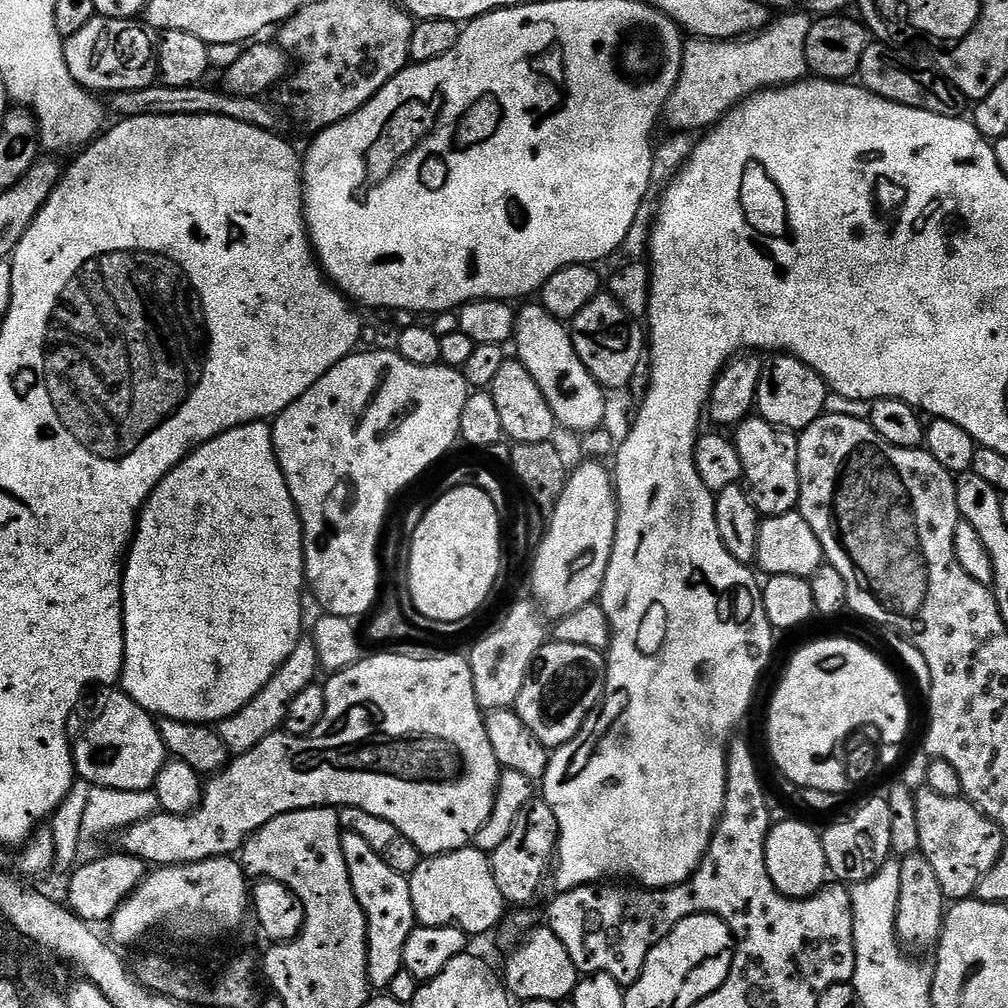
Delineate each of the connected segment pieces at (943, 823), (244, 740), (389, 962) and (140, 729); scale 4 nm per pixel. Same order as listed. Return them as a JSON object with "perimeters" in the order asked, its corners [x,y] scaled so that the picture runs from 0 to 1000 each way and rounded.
{"perimeters":[[[[920,780],[910,781],[907,789],[913,844],[923,859],[927,859],[927,868],[931,871],[931,879],[935,879],[938,894],[961,892],[967,886],[970,875],[982,867],[982,859],[986,859],[986,855],[990,855],[992,848],[998,844],[997,826],[959,792],[938,792],[935,788],[927,788],[927,784]]],[[[309,634],[295,635],[294,644],[290,646],[288,653],[284,653],[284,657],[280,657],[278,664],[272,669],[272,673],[268,673],[268,677],[264,677],[264,681],[260,681],[257,688],[244,700],[240,700],[240,704],[236,704],[236,708],[218,715],[216,725],[220,736],[226,741],[227,747],[237,748],[252,744],[252,740],[256,740],[256,736],[260,736],[269,726],[275,725],[282,717],[284,704],[288,704],[288,696],[292,696],[292,692],[296,692],[296,688],[300,688],[300,685],[304,685],[304,681],[314,678],[313,667],[317,666],[315,645],[312,645]]],[[[341,825],[337,834],[347,867],[347,879],[359,899],[365,920],[365,975],[370,981],[385,982],[392,977],[393,968],[400,961],[403,931],[407,931],[410,921],[414,920],[405,870],[391,867],[391,863],[383,859],[380,848],[355,831],[355,827]]],[[[115,685],[115,688],[104,696],[99,711],[84,724],[83,731],[77,736],[74,735],[71,756],[75,759],[75,770],[83,773],[87,780],[103,781],[115,785],[146,786],[154,783],[157,768],[165,757],[165,743],[151,707],[137,700],[137,696],[130,694],[121,685]]]]}

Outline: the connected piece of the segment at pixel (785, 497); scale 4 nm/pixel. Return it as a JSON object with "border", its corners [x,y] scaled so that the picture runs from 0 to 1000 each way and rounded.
{"border":[[[743,415],[729,422],[728,439],[738,463],[737,479],[743,496],[755,513],[775,512],[787,507],[794,498],[792,470],[792,433],[780,425],[769,425],[764,419]]]}

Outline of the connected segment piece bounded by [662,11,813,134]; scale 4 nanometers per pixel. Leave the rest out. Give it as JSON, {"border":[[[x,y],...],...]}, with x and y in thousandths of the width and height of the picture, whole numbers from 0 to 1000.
{"border":[[[783,11],[781,14],[783,16],[778,16],[775,20],[767,19],[763,23],[761,28],[757,28],[755,32],[749,33],[744,36],[739,36],[737,38],[731,38],[729,40],[695,40],[693,38],[688,39],[686,43],[682,45],[679,49],[679,61],[677,62],[677,69],[675,70],[675,76],[673,81],[669,85],[669,89],[665,93],[665,97],[661,101],[659,110],[657,112],[658,122],[663,122],[667,129],[670,129],[675,133],[690,133],[695,129],[701,129],[706,126],[706,124],[711,123],[720,112],[723,111],[725,107],[731,107],[731,105],[741,99],[742,96],[746,95],[750,91],[756,91],[760,87],[773,87],[775,85],[781,85],[790,82],[791,79],[799,78],[803,74],[804,68],[802,63],[800,62],[800,34],[804,30],[804,26],[807,22],[807,17],[803,15],[801,11],[798,12],[786,12]]]}

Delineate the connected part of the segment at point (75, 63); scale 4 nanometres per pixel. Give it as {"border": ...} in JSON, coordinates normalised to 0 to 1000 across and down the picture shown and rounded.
{"border":[[[95,15],[77,30],[77,34],[63,40],[65,65],[75,81],[88,92],[139,90],[154,84],[157,79],[157,48],[150,35],[152,33],[135,20],[110,20]]]}

